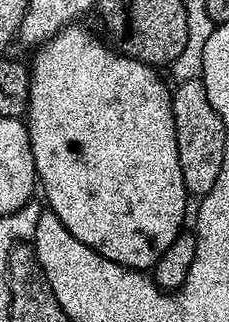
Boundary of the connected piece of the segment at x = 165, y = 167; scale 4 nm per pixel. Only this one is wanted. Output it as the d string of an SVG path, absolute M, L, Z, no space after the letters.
M73 22L60 29L30 64L26 123L38 184L42 192L44 188L47 207L78 242L124 268L152 270L179 238L190 201L178 162L172 92L153 65L117 54L90 29L79 26Z

